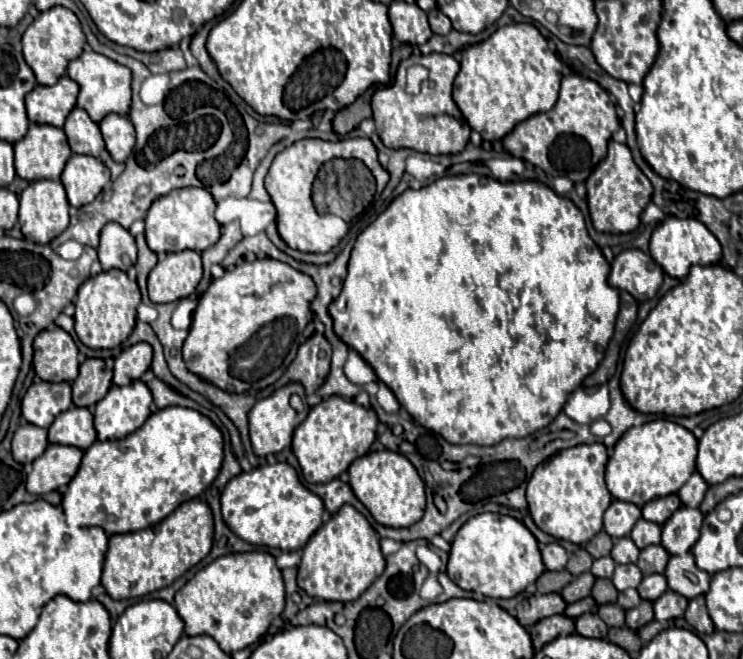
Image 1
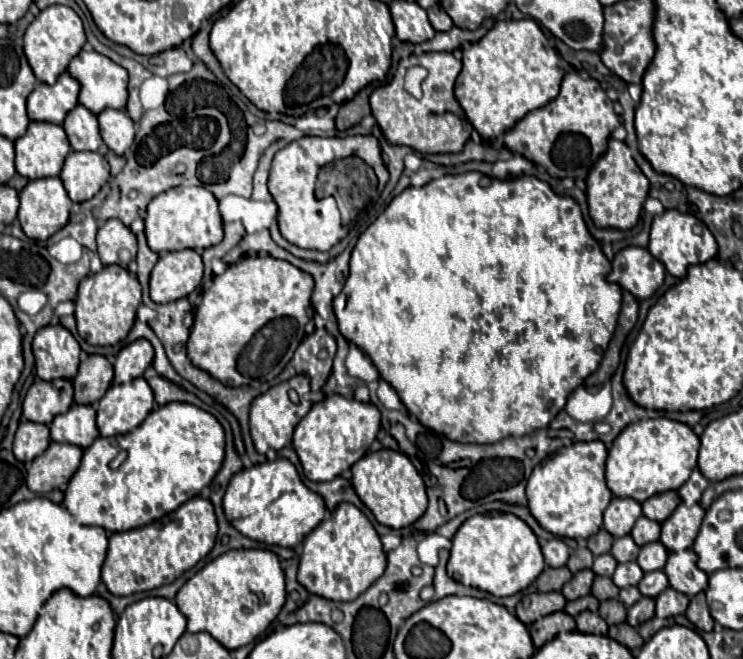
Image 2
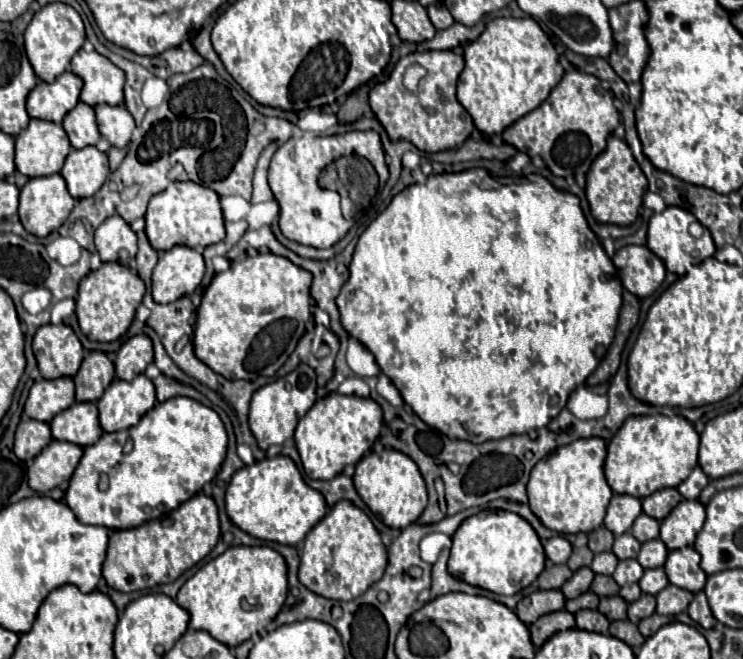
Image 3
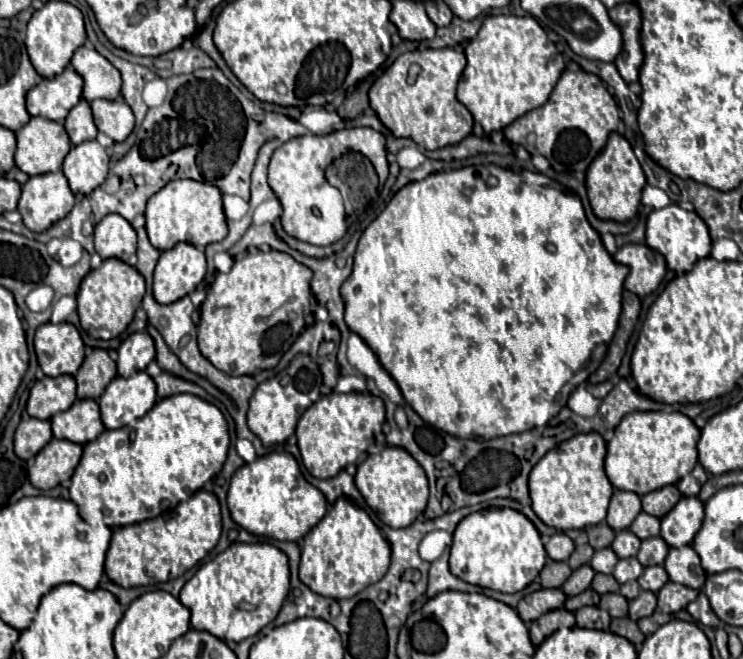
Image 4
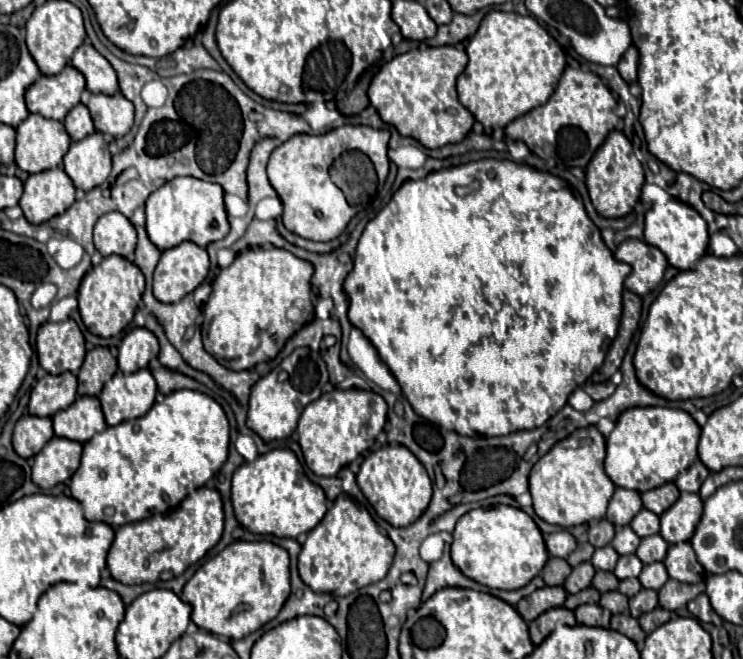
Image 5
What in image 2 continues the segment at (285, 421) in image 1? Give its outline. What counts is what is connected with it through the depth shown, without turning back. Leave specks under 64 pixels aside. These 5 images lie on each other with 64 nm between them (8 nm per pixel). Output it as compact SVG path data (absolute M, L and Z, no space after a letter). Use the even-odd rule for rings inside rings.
M298 374L294 378L290 378L288 382L282 382L274 388L270 388L266 394L258 396L252 402L252 408L249 411L250 432L252 432L252 440L254 446L260 454L266 454L270 448L272 450L280 450L284 448L290 440L292 440L292 432L296 428L296 424L308 414L308 410L312 408L310 400L308 400L308 392L310 392L310 380L304 374ZM296 390L300 396L300 404L292 404L288 398L288 392Z

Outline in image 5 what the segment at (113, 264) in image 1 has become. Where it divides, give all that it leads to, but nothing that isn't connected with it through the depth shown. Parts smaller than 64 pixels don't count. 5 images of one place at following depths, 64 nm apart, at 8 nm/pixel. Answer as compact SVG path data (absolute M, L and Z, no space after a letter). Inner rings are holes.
M108 212L94 226L94 246L102 256L118 254L118 256L130 258L134 254L134 248L136 248L136 230L134 230L134 226L130 224L130 220L124 214Z

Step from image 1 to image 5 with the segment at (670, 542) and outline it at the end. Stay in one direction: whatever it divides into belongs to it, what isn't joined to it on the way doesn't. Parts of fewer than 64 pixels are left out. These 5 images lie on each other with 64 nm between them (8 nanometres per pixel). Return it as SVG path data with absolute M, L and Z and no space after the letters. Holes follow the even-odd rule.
M682 492L680 498L660 516L662 538L668 544L690 542L698 522L702 518L702 500L698 494Z

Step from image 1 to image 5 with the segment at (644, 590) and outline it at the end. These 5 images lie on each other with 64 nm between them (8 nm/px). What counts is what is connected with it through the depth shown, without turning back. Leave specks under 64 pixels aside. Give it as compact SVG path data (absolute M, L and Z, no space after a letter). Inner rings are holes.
M654 562L654 564L646 564L638 576L642 588L652 588L652 590L660 590L666 580L668 580L668 572L666 566L662 562Z

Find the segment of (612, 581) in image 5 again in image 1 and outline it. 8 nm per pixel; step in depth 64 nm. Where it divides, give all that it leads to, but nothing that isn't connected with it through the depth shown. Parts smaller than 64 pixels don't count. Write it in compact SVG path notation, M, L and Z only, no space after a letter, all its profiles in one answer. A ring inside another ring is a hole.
M598 578L596 584L594 584L594 588L592 588L592 598L598 604L614 604L616 598L618 598L618 590L614 588L614 584L610 580Z

